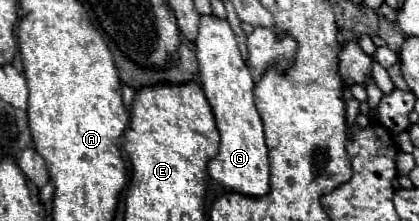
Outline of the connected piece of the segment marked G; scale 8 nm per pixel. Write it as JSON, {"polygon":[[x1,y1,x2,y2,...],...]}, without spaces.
{"polygon":[[202,16,200,32,194,44,200,86,212,108,216,128,220,132,220,148,208,164,208,176,226,192,254,198,264,196,270,190,268,150,264,144,262,120,254,106,254,80,250,68,240,56,234,32,226,20,220,20,216,16]]}

